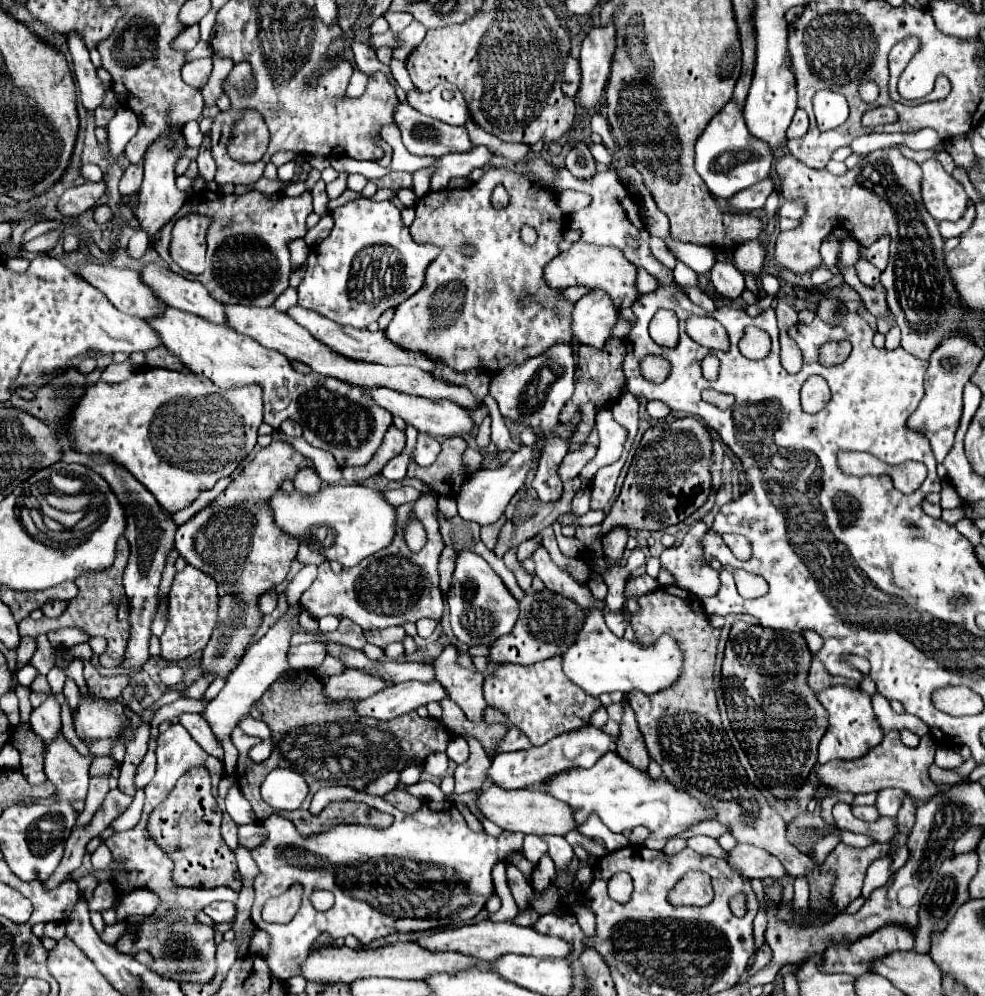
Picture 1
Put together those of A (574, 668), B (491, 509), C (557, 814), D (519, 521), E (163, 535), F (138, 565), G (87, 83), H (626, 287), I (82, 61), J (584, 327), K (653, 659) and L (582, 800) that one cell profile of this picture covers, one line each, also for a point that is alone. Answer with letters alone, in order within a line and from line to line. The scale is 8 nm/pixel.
A K
B
C
D
E F
G I
H
J
L

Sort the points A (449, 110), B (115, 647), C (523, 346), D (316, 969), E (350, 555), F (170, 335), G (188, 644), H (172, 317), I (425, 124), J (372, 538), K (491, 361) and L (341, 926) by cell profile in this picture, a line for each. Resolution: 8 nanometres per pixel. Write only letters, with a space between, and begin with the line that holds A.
A
B
C K
D
E J
F H
G
I
L

